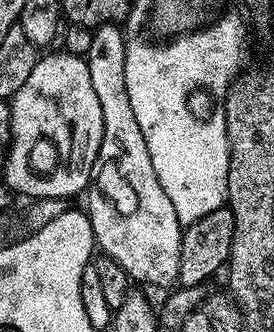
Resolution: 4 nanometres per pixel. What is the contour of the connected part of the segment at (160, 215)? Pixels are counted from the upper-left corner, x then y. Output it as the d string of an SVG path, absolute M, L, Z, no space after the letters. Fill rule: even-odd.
M102 24L93 30L92 45L89 54L84 56L89 67L89 78L97 100L101 102L102 142L98 148L91 182L87 192L89 206L87 213L93 226L96 247L106 256L113 258L132 281L145 282L155 286L174 285L179 277L180 248L183 225L177 218L173 202L161 189L157 172L145 145L144 135L134 117L133 106L129 103L129 92L125 87L125 54L127 53L127 36L121 32L119 24Z

